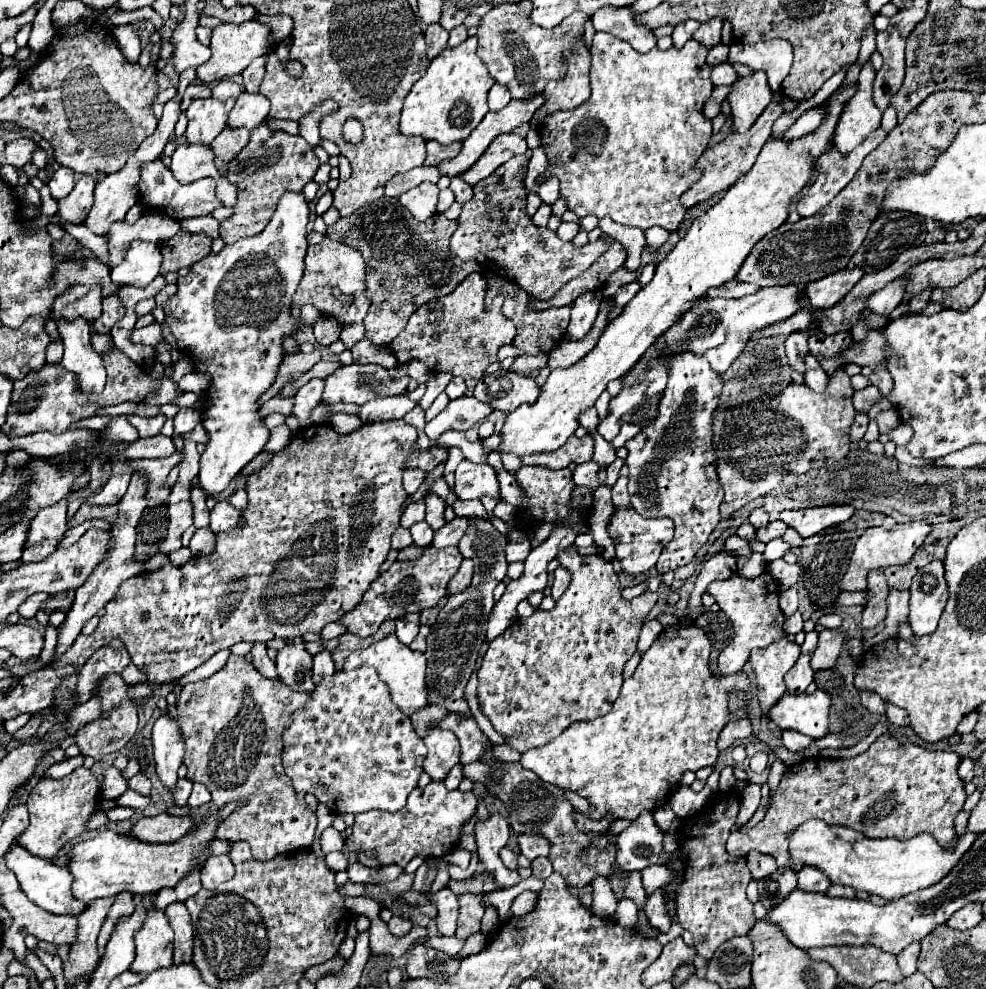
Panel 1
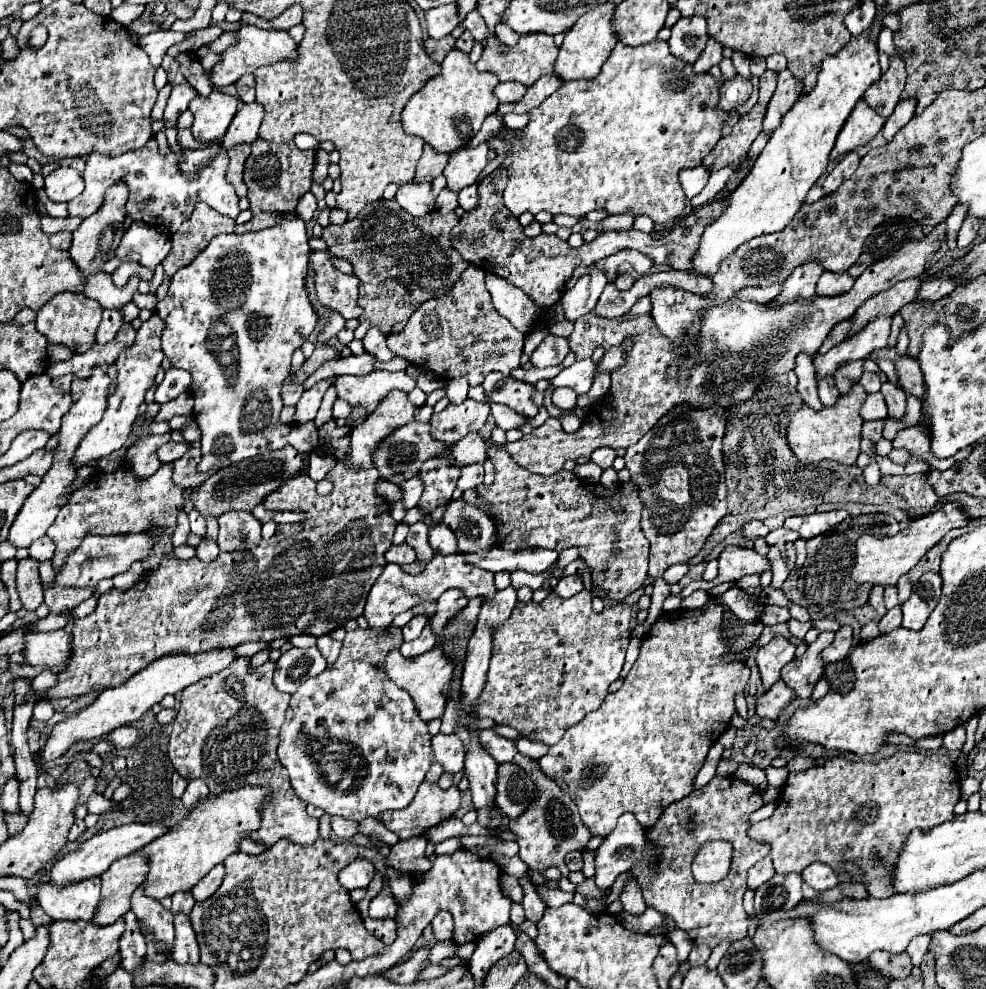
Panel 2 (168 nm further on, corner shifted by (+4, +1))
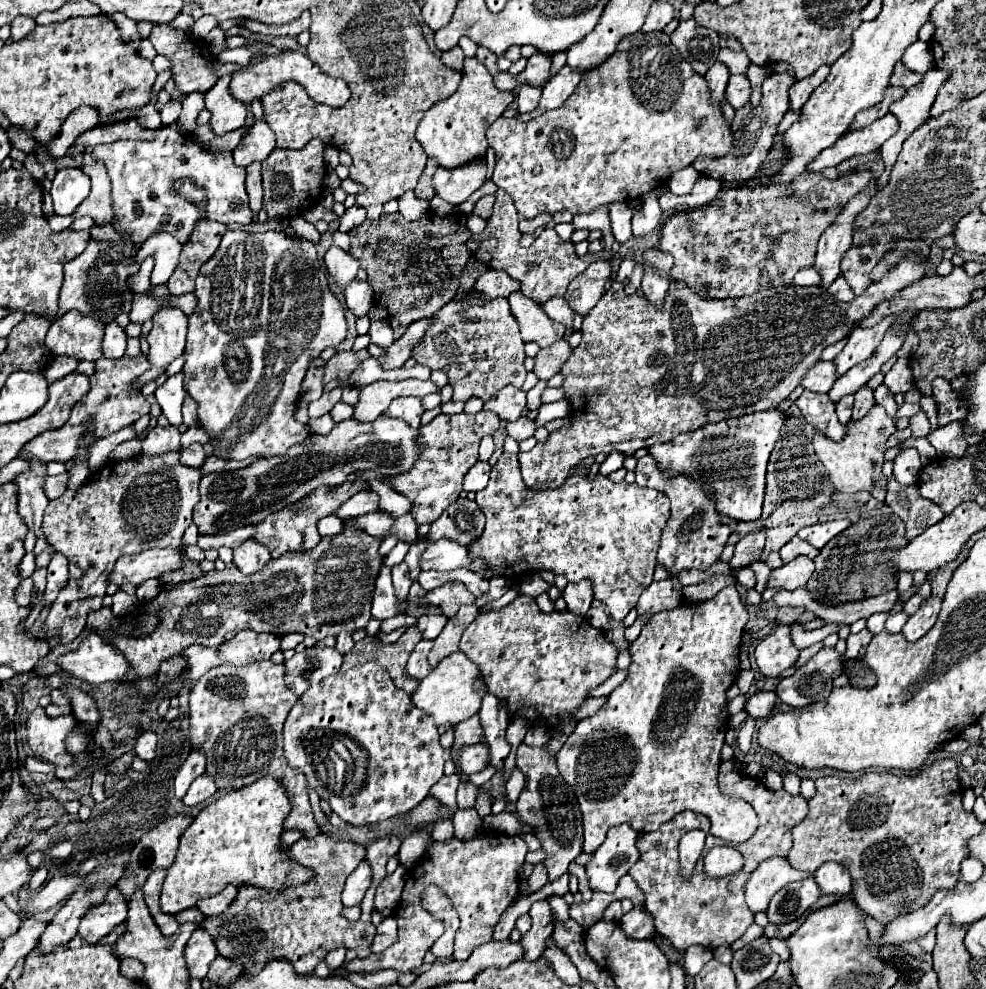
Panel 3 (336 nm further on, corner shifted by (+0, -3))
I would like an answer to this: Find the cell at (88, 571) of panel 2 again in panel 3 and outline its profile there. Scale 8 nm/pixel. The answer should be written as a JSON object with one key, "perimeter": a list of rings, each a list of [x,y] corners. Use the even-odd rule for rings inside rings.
{"perimeter":[[[149,548],[141,554],[125,554],[117,558],[109,582],[123,586],[127,582],[139,586],[149,578],[159,578],[167,570],[181,568],[183,548]]]}

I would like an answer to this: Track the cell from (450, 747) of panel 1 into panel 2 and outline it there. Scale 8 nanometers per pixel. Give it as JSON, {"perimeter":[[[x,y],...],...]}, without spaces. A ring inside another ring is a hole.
{"perimeter":[[[437,734],[431,738],[435,762],[439,762],[445,772],[461,772],[465,766],[465,748],[455,734]]]}

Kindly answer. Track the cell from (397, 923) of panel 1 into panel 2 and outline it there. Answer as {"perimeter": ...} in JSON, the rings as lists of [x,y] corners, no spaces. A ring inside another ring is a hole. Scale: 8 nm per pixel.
{"perimeter":[[[365,918],[365,928],[369,930],[369,934],[379,938],[383,944],[391,944],[395,940],[397,926],[395,926],[395,920],[391,920],[391,918],[383,918],[383,920]]]}

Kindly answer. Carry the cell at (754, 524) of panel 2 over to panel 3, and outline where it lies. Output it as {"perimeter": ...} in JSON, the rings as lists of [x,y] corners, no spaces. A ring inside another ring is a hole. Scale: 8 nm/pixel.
{"perimeter":[[[759,530],[759,532],[749,532],[747,536],[743,536],[743,538],[735,544],[735,554],[733,554],[729,566],[741,568],[741,566],[747,566],[747,564],[753,562],[753,560],[759,560],[763,546],[765,546],[765,532],[763,532],[763,530]]]}

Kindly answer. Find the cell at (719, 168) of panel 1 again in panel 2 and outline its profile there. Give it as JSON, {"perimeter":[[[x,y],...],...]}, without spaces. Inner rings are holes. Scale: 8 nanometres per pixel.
{"perimeter":[[[787,68],[779,72],[777,90],[767,108],[763,132],[773,132],[779,126],[779,122],[787,114],[789,106],[793,106],[793,102],[797,102],[797,98],[801,96],[801,90],[803,90],[803,82],[801,80],[797,82],[797,78],[793,74],[789,74]]]}

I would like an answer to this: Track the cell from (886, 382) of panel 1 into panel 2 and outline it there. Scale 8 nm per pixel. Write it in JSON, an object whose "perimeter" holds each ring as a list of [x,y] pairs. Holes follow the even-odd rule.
{"perimeter":[[[885,382],[881,386],[881,394],[885,396],[885,402],[887,402],[887,408],[889,408],[889,416],[893,420],[903,420],[905,416],[905,408],[907,408],[907,402],[905,402],[905,394],[899,386],[891,384],[891,382]]]}

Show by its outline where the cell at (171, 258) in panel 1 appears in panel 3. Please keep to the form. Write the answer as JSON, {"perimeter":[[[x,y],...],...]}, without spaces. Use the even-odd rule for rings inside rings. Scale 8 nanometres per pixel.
{"perimeter":[[[201,220],[197,222],[197,226],[193,226],[193,234],[189,236],[189,242],[181,246],[181,258],[177,270],[167,282],[169,294],[179,296],[193,290],[193,282],[199,268],[215,254],[225,230],[227,230],[225,224],[209,222],[209,220]]]}

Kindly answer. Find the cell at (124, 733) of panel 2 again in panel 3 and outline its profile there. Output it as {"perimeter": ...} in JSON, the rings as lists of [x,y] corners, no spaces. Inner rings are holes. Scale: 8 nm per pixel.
{"perimeter":[[[145,730],[143,734],[139,734],[135,738],[135,754],[143,760],[151,760],[155,758],[155,746],[157,746],[157,736],[151,730]]]}

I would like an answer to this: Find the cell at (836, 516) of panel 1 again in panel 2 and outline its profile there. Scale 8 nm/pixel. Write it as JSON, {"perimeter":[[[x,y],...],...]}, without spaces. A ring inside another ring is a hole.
{"perimeter":[[[833,510],[833,512],[823,512],[823,514],[809,514],[809,516],[793,516],[793,518],[787,518],[783,526],[799,532],[801,538],[809,540],[831,530],[833,526],[843,522],[847,516],[849,514],[845,510]]]}

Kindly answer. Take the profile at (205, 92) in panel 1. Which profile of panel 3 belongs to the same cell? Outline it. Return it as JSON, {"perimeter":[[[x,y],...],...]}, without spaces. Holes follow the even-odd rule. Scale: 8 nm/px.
{"perimeter":[[[171,100],[171,102],[167,102],[167,104],[163,106],[163,110],[161,110],[161,120],[163,120],[165,126],[169,126],[169,124],[177,122],[179,114],[181,114],[181,102],[179,102],[179,100]]]}

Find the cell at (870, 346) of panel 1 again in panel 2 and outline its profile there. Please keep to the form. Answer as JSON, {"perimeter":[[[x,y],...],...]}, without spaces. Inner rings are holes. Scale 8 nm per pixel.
{"perimeter":[[[885,348],[885,358],[891,358],[895,362],[899,378],[901,378],[901,386],[907,392],[915,394],[917,398],[923,398],[925,396],[925,382],[923,382],[923,372],[919,368],[919,362],[909,356],[897,358],[895,348]]]}

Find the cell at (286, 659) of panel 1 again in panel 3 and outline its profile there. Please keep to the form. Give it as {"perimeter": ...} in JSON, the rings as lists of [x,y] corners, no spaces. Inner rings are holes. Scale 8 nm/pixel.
{"perimeter":[[[305,648],[285,662],[285,684],[301,696],[309,686],[321,682],[323,678],[337,674],[343,656],[335,648]]]}

